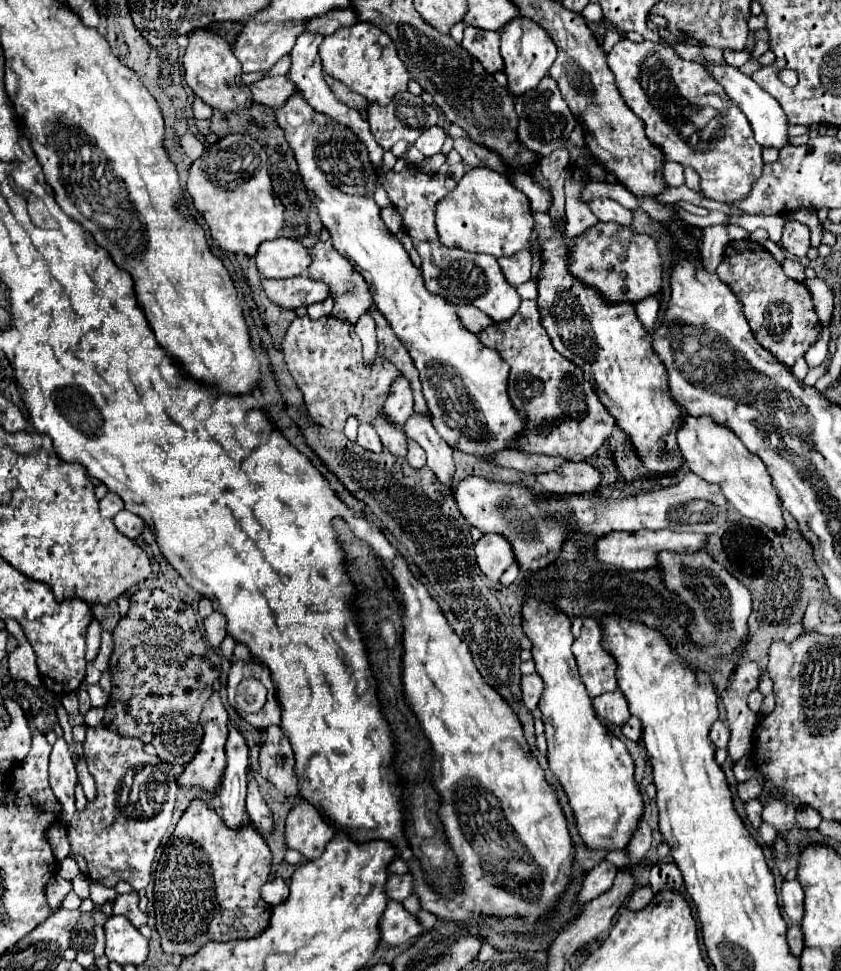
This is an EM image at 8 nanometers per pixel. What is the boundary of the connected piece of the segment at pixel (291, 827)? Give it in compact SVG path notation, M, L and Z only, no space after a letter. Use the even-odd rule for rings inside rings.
M300 800L286 818L286 844L302 852L308 860L318 858L324 846L334 838L336 828L322 812L306 800Z

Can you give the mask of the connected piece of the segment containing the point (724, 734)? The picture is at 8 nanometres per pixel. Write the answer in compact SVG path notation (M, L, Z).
M716 722L712 728L710 728L710 740L714 742L716 748L726 748L728 740L730 740L730 730L724 726L724 722Z

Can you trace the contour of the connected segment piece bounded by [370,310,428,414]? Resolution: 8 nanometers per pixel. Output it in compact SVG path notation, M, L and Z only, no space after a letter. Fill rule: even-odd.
M370 312L376 320L376 332L378 332L378 354L390 362L394 362L394 366L398 366L398 370L402 374L406 374L406 378L410 380L412 384L412 390L414 390L414 410L416 412L422 412L422 414L428 414L428 408L426 408L426 400L422 396L422 390L420 390L420 380L418 380L418 370L414 368L412 364L412 358L408 354L408 350L404 348L404 344L396 338L396 334L392 332L388 320L378 312Z

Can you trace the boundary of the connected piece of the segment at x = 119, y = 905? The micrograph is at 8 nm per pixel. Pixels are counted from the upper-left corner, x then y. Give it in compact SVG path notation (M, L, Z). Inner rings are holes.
M136 892L116 896L114 914L126 916L136 928L140 928L140 926L144 926L148 922L148 916L144 912L140 912L140 908L138 908L138 894Z

